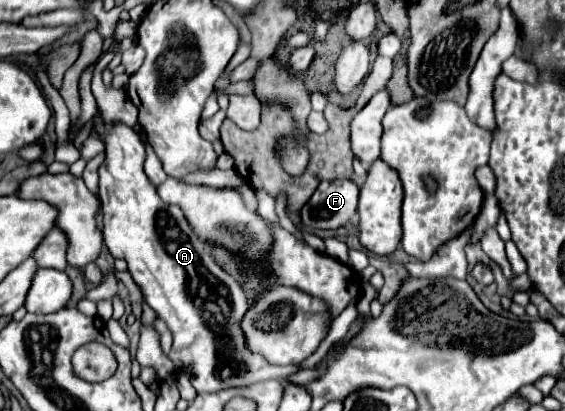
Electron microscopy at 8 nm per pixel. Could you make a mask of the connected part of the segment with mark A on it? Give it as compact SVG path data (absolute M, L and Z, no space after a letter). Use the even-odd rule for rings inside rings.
M102 117L94 119L92 129L98 133L100 141L104 143L104 153L106 153L106 161L102 163L102 169L98 169L100 177L98 187L104 207L104 243L110 249L112 257L128 261L128 271L132 273L134 281L140 285L146 303L166 321L168 329L174 335L170 357L178 365L192 365L190 381L196 387L196 391L214 393L228 387L246 387L258 381L282 379L290 375L288 367L272 367L260 355L248 351L242 329L238 325L248 309L242 287L236 283L232 275L224 273L218 267L218 263L214 263L206 243L198 239L198 235L186 221L182 209L164 207L164 203L156 193L156 187L146 179L146 173L142 169L146 153L138 133L124 123L108 123Z

